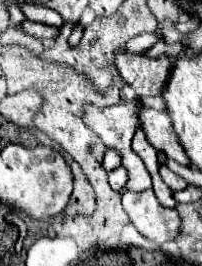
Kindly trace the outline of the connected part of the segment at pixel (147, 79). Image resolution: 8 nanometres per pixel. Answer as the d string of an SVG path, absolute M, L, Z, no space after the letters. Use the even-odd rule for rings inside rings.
M117 53L115 65L125 83L129 83L139 97L161 95L171 73L167 57L147 59L141 53Z

